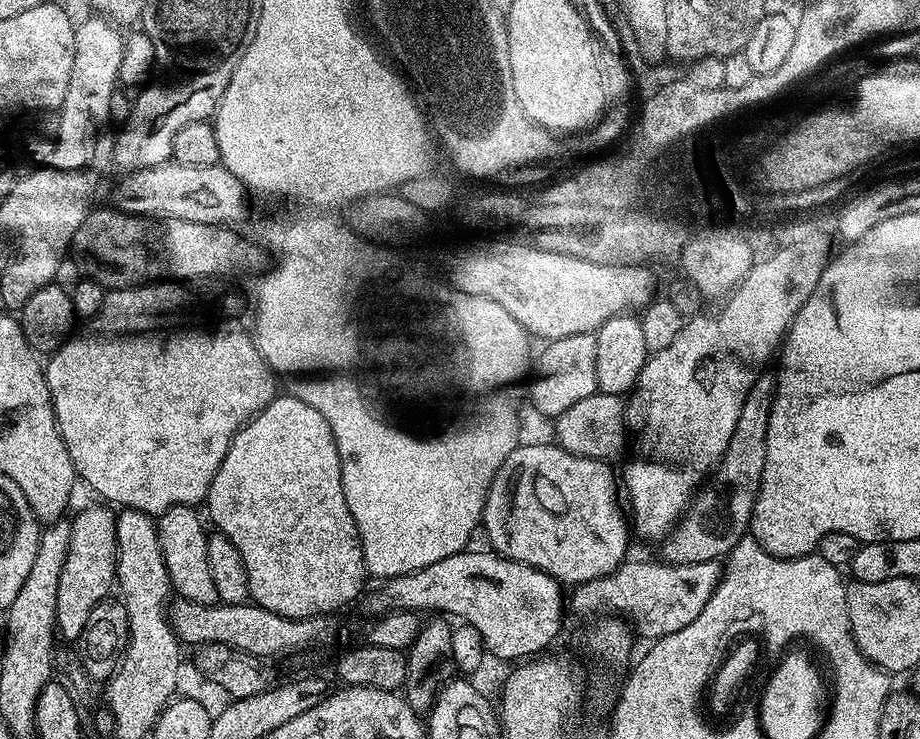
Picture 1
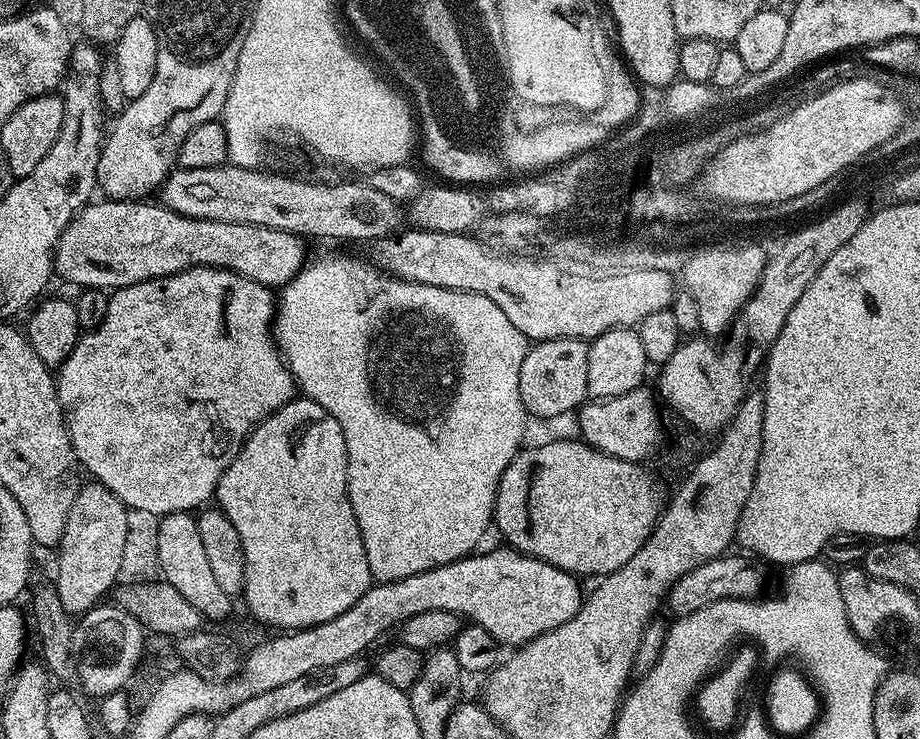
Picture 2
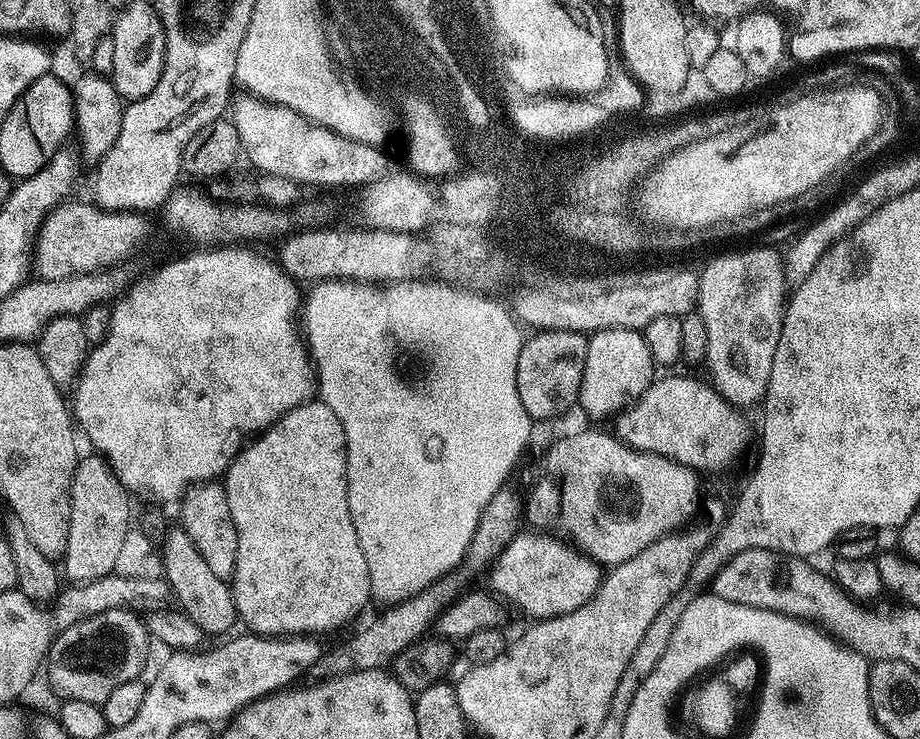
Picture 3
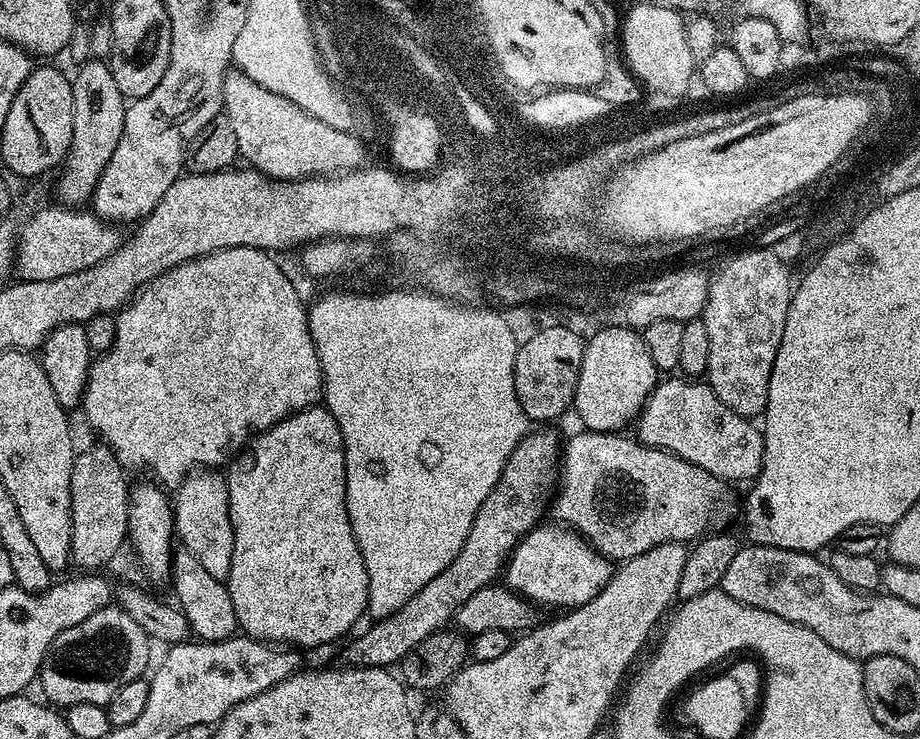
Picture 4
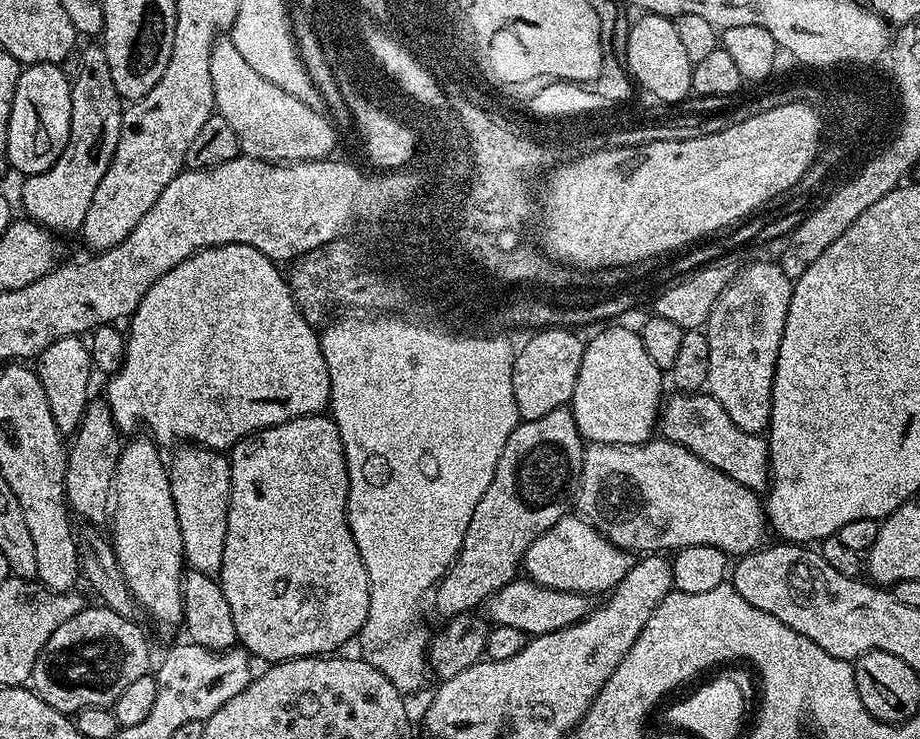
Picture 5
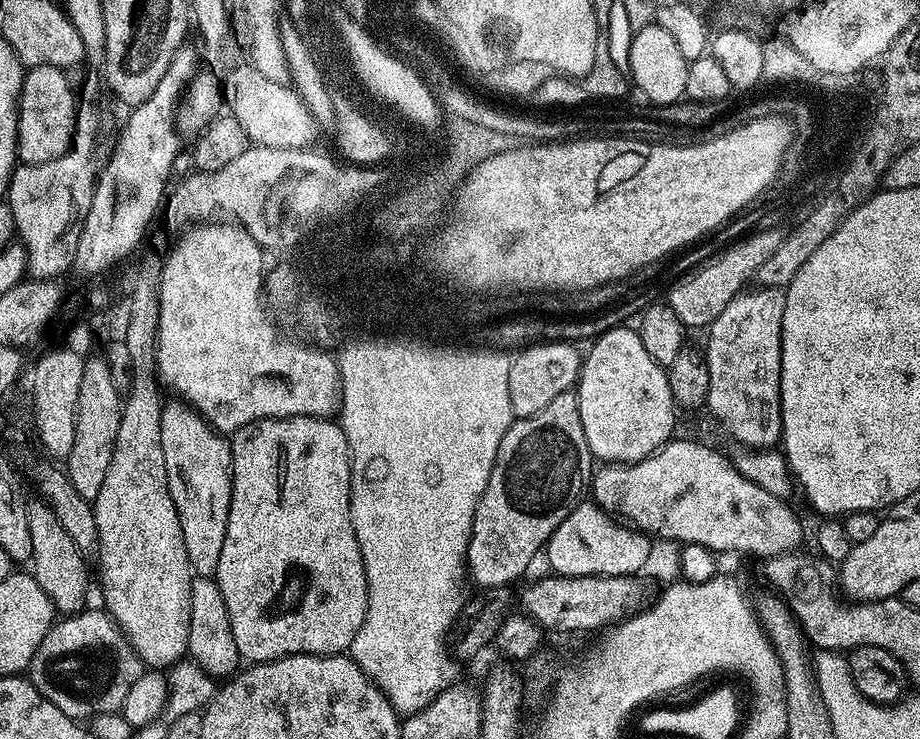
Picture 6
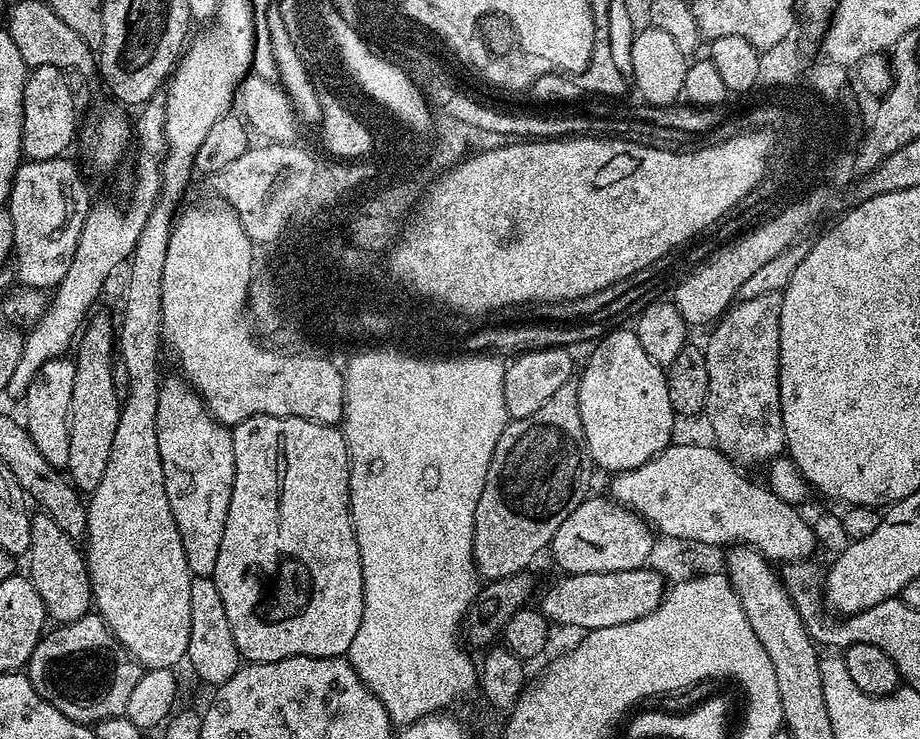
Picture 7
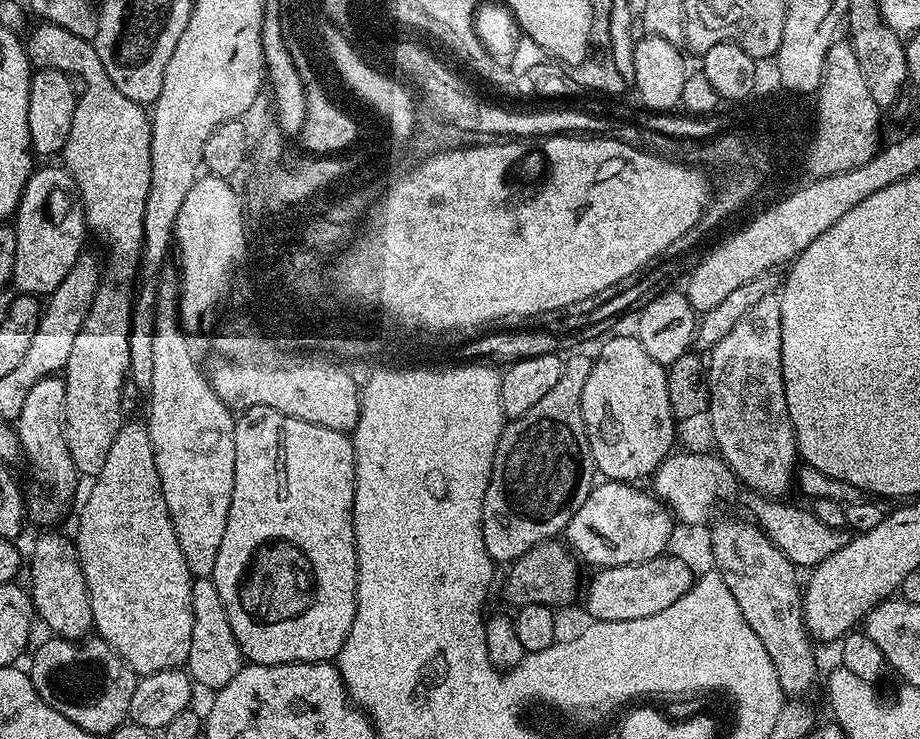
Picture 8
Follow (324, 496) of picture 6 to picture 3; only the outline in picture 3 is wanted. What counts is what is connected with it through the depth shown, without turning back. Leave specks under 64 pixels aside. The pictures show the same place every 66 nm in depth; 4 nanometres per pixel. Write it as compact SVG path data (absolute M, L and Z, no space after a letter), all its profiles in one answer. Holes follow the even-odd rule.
M309 399L290 410L276 424L264 429L251 442L245 443L240 452L232 459L232 465L222 477L226 502L230 502L230 518L234 518L234 530L238 530L238 562L234 562L234 574L230 581L236 615L241 625L245 624L249 633L257 636L307 636L332 632L343 624L348 624L373 599L370 586L370 570L366 570L366 554L358 542L354 530L354 518L350 518L348 501L348 475L346 474L346 434L338 414L330 410L323 400Z

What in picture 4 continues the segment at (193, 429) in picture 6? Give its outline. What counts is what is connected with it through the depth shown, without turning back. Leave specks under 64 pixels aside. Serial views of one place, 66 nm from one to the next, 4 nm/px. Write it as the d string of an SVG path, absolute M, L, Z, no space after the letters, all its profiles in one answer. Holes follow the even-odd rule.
M193 471L174 492L174 532L185 551L194 554L198 562L219 580L227 581L230 574L230 560L234 558L234 530L230 518L230 498L228 497L228 481L219 471Z

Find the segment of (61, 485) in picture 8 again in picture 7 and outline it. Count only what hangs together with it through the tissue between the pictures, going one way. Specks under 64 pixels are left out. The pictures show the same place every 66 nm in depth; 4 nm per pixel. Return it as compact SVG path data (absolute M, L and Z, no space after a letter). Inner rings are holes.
M63 355L48 360L42 366L42 370L36 372L36 377L32 379L28 387L28 395L22 400L24 412L28 415L26 427L34 446L38 446L38 450L42 450L42 458L46 458L46 462L50 462L59 469L63 469L70 458L68 422L74 398L75 374L75 359Z

